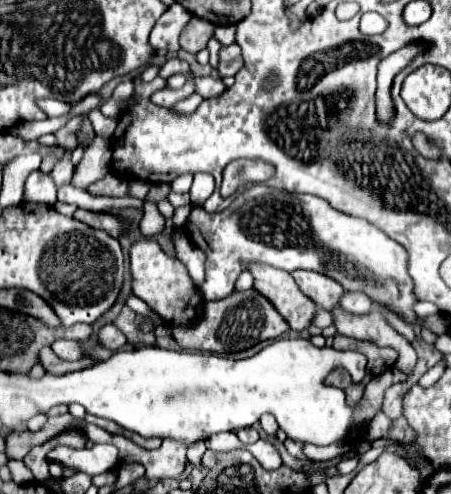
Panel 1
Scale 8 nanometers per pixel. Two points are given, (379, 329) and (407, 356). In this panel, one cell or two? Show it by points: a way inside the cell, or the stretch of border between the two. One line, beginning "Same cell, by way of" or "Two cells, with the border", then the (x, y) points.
Same cell, by way of (396, 340)

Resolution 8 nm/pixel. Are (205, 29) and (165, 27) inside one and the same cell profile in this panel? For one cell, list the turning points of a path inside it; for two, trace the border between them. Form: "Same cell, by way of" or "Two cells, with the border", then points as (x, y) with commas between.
Two cells, with the border (181, 48), (180, 38), (182, 37), (183, 31), (186, 29), (187, 23), (193, 17)

